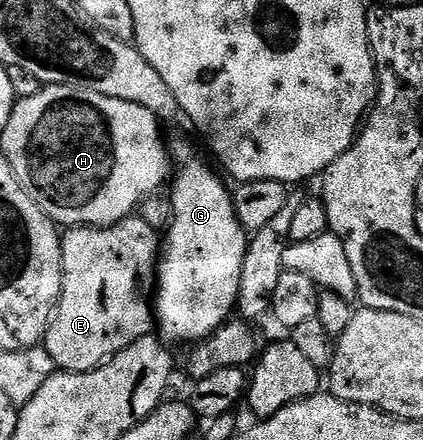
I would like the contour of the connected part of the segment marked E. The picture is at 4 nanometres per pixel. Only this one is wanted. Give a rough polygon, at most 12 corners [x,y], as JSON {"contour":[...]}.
{"contour":[[142,218],[69,229],[42,345],[98,368],[153,333],[162,238]]}

